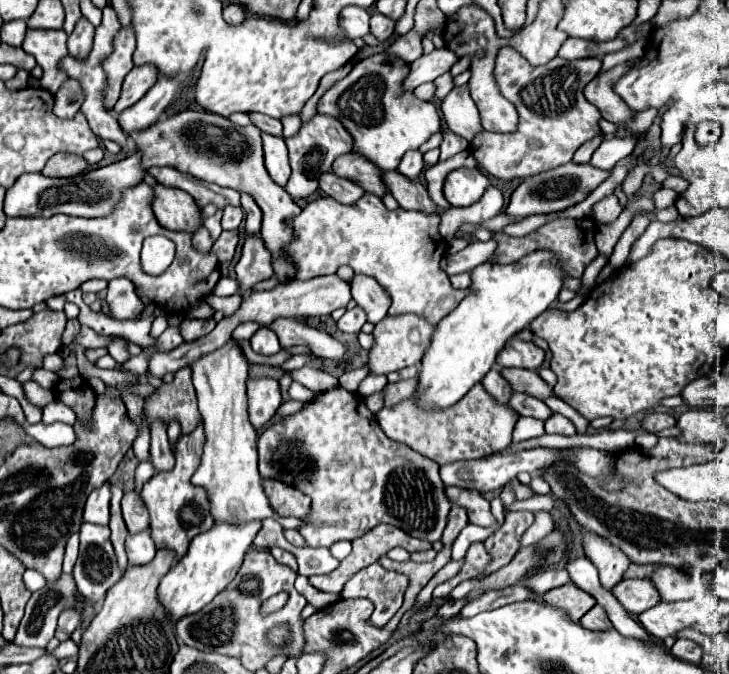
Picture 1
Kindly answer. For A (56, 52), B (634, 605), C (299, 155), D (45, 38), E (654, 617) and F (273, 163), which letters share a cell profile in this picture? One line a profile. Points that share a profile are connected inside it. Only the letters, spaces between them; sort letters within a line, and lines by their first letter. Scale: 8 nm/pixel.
A D
B
C
E
F

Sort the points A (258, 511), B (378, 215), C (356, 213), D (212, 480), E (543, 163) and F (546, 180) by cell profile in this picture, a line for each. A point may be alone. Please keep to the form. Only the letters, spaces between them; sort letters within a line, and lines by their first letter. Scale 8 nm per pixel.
A D
B C
E
F

